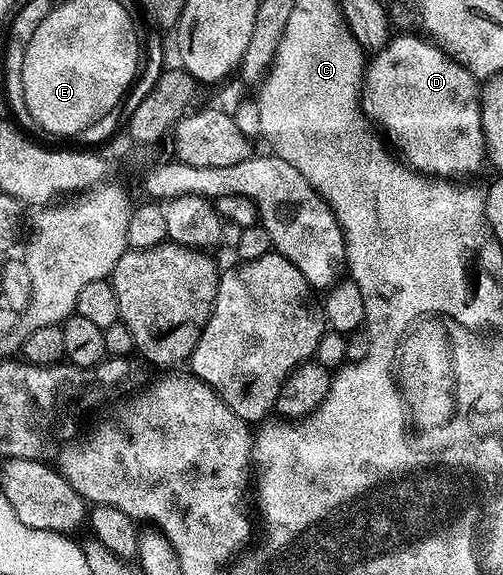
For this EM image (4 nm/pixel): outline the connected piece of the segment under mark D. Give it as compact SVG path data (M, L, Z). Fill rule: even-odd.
M412 32L401 33L393 37L386 49L374 55L364 71L362 105L364 113L383 131L387 141L402 155L403 161L421 174L460 176L456 174L468 174L485 165L477 79L465 66L459 66L439 46L423 36Z

